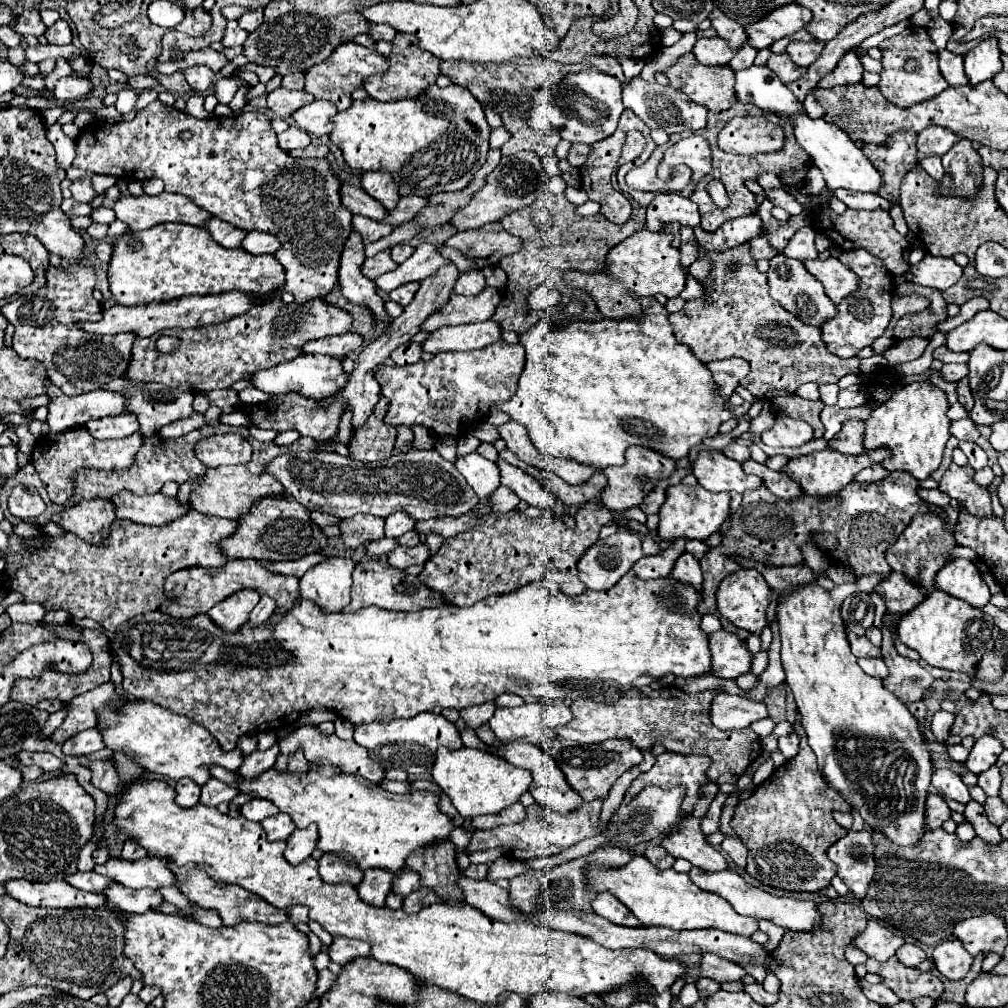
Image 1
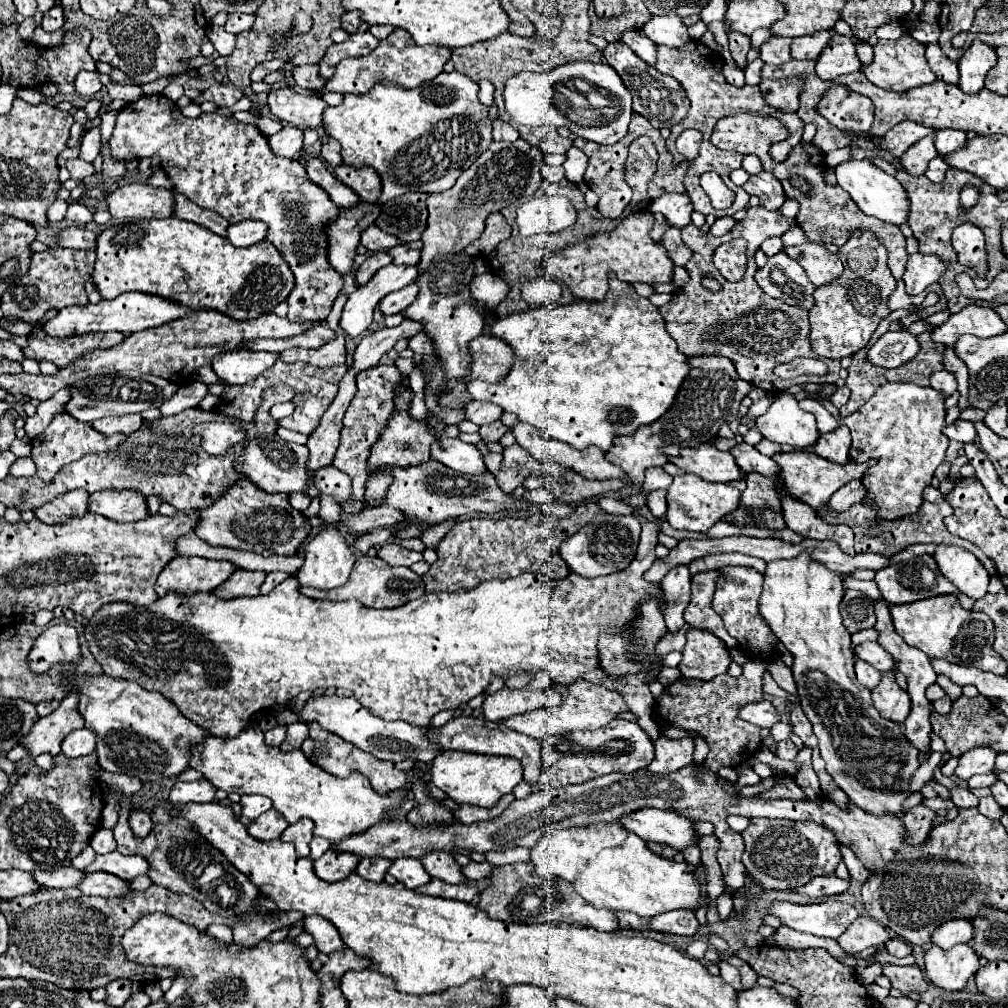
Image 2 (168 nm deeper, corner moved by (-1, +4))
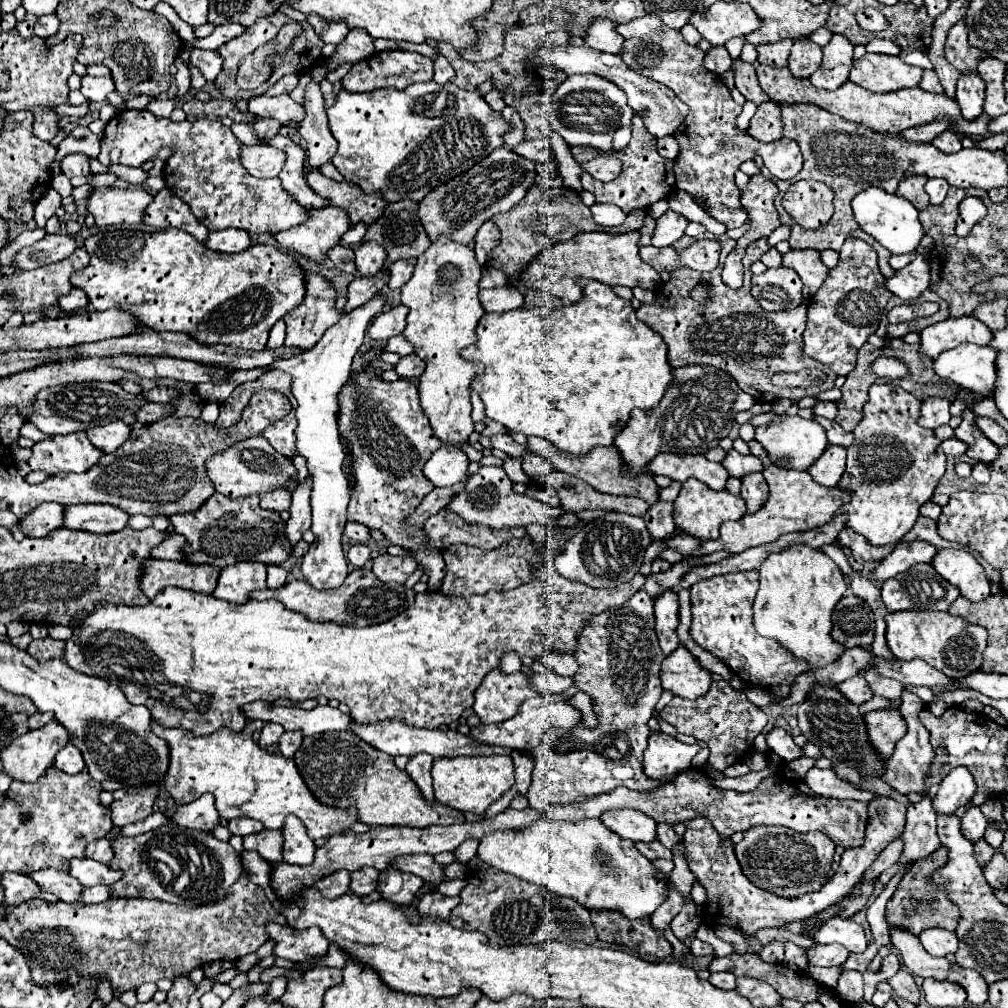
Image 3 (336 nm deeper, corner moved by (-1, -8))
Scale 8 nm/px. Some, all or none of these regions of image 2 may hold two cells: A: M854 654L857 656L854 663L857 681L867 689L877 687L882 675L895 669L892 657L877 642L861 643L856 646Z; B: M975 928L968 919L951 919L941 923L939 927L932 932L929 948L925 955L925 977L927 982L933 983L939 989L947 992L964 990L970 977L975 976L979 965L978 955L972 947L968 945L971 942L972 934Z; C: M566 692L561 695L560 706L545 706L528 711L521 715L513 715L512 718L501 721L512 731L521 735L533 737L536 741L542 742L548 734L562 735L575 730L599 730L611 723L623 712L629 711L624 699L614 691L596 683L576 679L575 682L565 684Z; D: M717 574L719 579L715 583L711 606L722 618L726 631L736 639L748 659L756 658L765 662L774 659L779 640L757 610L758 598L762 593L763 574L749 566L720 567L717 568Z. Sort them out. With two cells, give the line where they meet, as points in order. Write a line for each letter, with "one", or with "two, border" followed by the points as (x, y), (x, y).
A: two, border (857, 658), (861, 658), (883, 673)
B: two, border (930, 944), (932, 943), (945, 949), (958, 943), (966, 944)
C: one
D: one

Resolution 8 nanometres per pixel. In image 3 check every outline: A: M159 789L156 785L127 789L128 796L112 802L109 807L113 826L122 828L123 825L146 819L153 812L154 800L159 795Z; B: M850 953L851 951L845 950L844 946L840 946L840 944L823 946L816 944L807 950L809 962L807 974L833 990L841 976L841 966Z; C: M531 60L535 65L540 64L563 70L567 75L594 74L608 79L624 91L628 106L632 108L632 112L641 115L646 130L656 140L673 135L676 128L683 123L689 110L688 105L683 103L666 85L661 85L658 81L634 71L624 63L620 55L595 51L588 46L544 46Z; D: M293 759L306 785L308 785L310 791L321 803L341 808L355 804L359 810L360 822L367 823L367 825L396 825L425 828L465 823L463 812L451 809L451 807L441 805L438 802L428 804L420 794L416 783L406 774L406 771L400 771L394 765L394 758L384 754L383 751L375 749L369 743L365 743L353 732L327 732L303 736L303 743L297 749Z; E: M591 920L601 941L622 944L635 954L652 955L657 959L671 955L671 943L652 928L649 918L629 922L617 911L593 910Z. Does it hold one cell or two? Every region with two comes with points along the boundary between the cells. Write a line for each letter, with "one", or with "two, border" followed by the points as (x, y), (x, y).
A: one
B: two, border (809, 964), (825, 966), (840, 967)
C: one
D: one
E: one

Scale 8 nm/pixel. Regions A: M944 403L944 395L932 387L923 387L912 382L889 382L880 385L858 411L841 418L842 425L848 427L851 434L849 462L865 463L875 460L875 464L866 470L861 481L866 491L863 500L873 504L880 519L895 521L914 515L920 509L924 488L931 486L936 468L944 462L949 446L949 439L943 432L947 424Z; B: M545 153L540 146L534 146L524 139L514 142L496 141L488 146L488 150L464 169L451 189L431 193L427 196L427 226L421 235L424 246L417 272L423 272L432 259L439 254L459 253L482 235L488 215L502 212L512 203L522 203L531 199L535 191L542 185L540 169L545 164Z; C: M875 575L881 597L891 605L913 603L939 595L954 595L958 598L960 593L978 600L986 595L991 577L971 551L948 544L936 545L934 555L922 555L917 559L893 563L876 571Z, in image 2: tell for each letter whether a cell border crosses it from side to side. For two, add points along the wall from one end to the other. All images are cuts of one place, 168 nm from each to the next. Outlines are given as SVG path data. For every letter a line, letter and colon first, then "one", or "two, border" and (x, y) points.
A: one
B: one
C: two, border (933, 555), (937, 568), (960, 592)

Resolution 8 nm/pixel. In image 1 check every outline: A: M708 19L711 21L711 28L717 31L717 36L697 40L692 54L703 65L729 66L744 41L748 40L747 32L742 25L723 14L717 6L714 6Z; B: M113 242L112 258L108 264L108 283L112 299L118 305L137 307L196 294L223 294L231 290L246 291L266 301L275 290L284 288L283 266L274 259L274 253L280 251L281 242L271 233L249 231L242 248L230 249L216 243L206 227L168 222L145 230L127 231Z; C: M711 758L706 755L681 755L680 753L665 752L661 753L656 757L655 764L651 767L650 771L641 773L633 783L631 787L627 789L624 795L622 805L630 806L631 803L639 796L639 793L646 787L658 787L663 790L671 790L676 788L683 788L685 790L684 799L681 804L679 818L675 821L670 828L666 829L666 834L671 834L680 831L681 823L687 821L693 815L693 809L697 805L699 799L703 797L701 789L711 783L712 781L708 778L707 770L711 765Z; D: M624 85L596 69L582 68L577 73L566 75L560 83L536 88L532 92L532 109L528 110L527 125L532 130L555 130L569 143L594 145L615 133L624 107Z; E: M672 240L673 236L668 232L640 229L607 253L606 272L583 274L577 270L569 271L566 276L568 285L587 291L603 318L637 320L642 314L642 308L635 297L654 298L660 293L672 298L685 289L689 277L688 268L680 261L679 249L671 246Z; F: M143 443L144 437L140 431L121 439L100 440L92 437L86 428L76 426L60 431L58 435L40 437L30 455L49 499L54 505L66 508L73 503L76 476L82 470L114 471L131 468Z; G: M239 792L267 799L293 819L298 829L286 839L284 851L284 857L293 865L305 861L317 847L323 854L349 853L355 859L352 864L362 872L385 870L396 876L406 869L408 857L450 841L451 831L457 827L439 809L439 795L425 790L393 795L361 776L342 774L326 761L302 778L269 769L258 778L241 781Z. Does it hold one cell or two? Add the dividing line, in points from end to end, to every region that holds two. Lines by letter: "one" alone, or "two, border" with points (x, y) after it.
A: two, border (717, 36), (722, 38), (732, 48), (741, 46)
B: two, border (242, 248), (255, 255), (273, 255)
C: one
D: one
E: one
F: one
G: two, border (298, 828), (303, 828), (310, 822), (313, 822), (317, 827), (317, 846)

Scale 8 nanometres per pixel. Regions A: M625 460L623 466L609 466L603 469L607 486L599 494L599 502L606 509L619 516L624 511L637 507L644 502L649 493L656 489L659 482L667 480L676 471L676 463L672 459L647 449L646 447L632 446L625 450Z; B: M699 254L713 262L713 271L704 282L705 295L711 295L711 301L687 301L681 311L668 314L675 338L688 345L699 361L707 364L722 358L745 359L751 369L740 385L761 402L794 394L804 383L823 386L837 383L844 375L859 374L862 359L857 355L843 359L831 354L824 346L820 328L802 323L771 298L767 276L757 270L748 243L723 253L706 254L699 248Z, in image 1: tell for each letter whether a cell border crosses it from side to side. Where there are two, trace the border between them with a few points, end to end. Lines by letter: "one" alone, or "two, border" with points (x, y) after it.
A: one
B: one

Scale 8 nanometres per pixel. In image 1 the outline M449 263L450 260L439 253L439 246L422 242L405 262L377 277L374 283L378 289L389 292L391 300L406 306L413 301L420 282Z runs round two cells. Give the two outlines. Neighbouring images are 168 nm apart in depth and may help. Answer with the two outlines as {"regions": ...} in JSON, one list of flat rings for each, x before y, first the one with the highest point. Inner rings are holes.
{"regions":[[[422,242,405,262,398,264,395,270,377,277,374,283,378,289,391,292,405,283,421,282,449,263,450,260,439,253,439,246]],[[420,282,405,283,403,286,396,287,393,291,389,292,389,297,394,302,406,306,413,301,417,290,419,290]]]}

